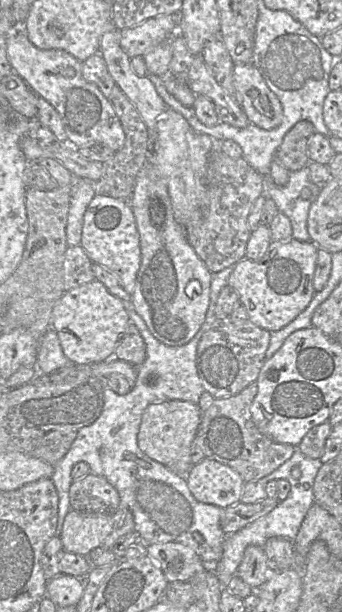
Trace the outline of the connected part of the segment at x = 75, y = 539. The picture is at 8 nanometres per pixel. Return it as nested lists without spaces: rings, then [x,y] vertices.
[[[70,510],[59,536],[63,550],[86,557],[100,547],[112,532],[113,523],[111,514],[88,514]]]

